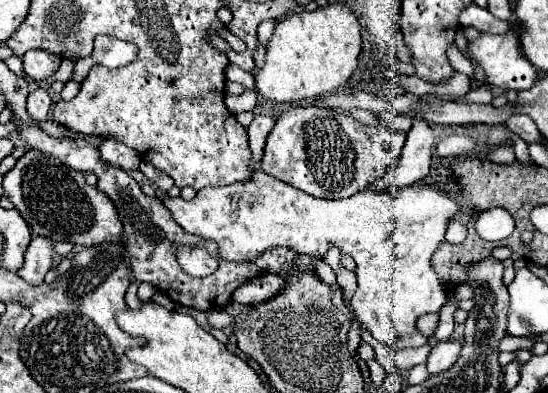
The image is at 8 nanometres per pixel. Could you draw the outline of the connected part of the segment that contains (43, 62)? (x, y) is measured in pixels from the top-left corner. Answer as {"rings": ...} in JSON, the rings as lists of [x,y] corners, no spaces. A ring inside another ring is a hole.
{"rings":[[[28,50],[22,58],[24,64],[24,74],[36,82],[48,78],[54,74],[56,66],[58,66],[58,56],[54,56],[48,50]]]}

